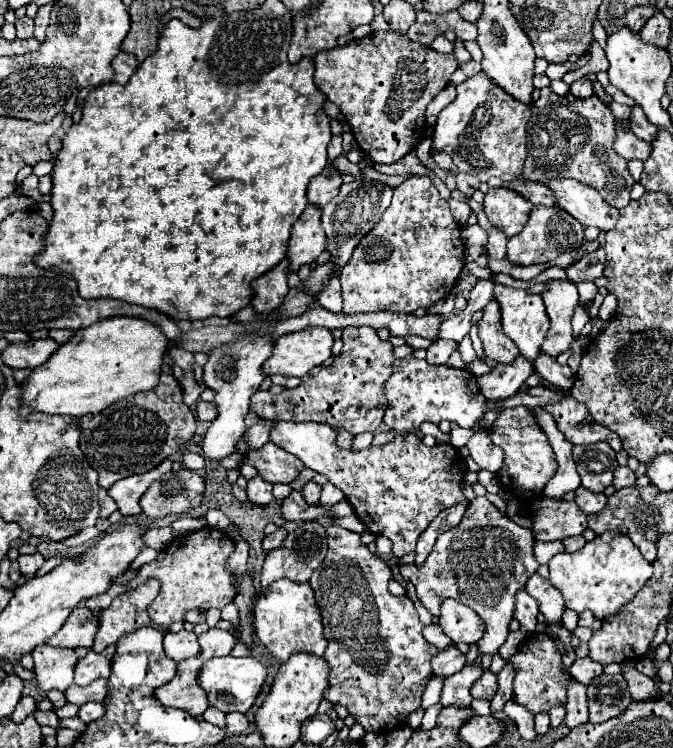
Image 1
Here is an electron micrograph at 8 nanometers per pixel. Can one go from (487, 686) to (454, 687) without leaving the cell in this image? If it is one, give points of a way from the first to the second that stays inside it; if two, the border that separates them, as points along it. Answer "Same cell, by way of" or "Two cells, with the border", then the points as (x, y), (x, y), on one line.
Two cells, with the border (474, 699), (470, 693), (471, 686), (473, 686), (473, 684), (476, 681), (479, 681), (479, 678), (481, 678), (484, 672)

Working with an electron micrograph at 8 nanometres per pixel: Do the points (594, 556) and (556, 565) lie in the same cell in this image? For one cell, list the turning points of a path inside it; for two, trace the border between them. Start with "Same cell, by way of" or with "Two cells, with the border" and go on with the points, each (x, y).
Same cell, by way of (574, 567)

